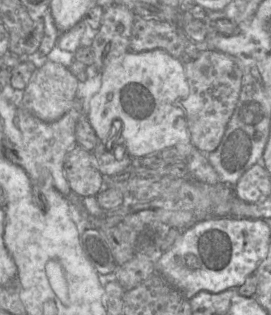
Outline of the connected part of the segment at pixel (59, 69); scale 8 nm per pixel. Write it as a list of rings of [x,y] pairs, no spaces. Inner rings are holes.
[[[46,61],[21,93],[20,105],[43,122],[55,122],[77,103],[78,85],[67,67]]]

